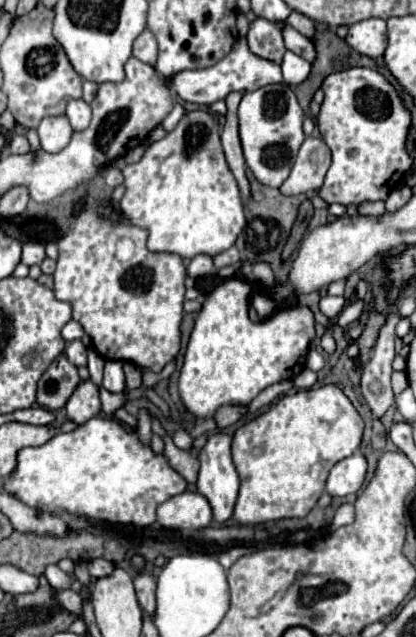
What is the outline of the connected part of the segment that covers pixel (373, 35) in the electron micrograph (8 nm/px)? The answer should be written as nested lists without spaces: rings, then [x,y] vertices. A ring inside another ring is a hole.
[[[365,19],[349,27],[345,41],[361,55],[381,57],[387,49],[387,23],[383,19]]]

